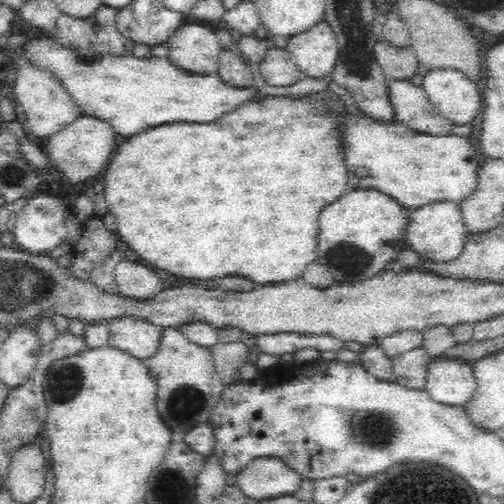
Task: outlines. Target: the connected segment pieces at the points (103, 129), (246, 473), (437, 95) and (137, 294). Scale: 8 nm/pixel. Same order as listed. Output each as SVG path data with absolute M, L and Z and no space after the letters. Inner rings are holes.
M81 114L76 120L62 127L56 134L48 137L47 154L52 162L66 174L71 182L82 181L100 173L105 162L112 155L114 142L120 136L114 125L94 115Z
M278 457L251 458L236 476L237 485L258 501L291 495L303 480L303 476Z
M429 67L422 76L422 90L442 118L454 125L469 123L480 109L476 82L458 70Z
M120 258L113 274L115 290L129 298L146 299L163 290L158 274L128 259Z

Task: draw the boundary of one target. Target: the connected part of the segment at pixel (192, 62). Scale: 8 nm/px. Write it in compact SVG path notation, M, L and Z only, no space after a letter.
M200 24L177 26L167 38L167 58L181 70L207 75L219 68L219 56L223 51L218 34Z

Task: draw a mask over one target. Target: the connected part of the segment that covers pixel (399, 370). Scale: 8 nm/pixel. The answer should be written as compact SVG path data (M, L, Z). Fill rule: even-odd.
M416 347L391 358L393 380L400 386L422 389L427 366L431 358L420 347Z

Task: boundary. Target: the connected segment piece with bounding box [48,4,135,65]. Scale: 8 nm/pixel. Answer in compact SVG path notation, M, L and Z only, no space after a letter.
M100 5L96 14L88 18L74 18L64 14L58 17L56 26L48 35L49 40L59 48L69 50L80 65L92 65L104 61L106 56L110 58L124 58L131 55L135 43L125 36L116 27L117 11L107 6Z

